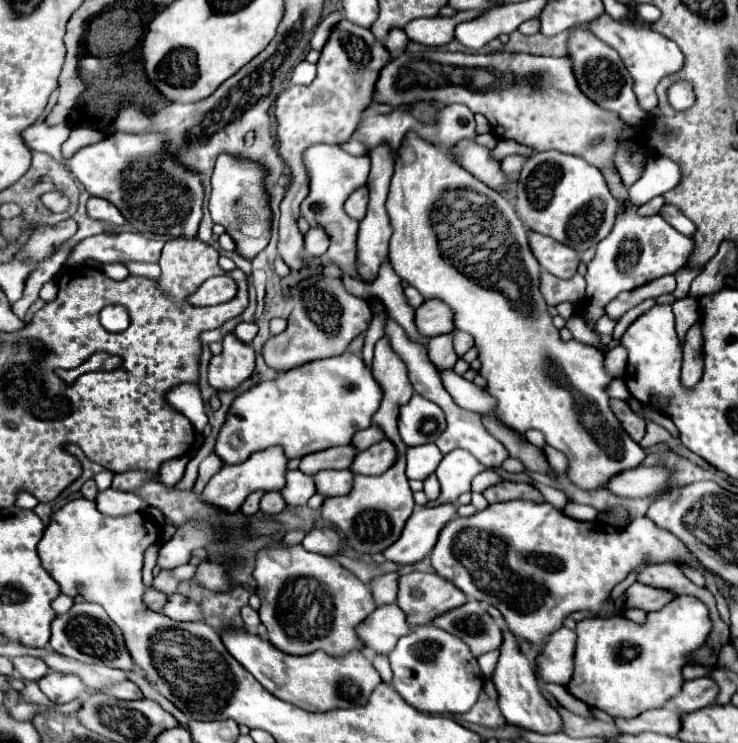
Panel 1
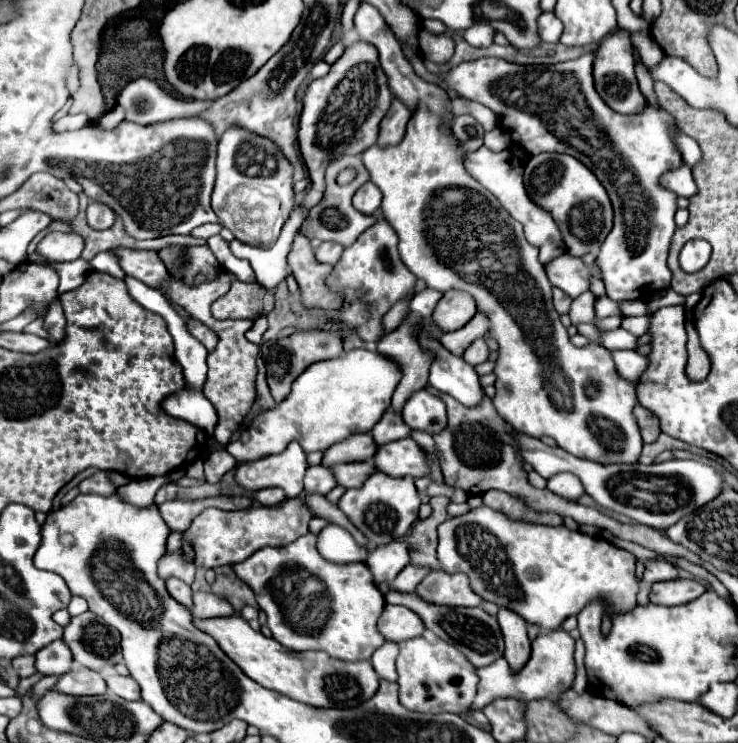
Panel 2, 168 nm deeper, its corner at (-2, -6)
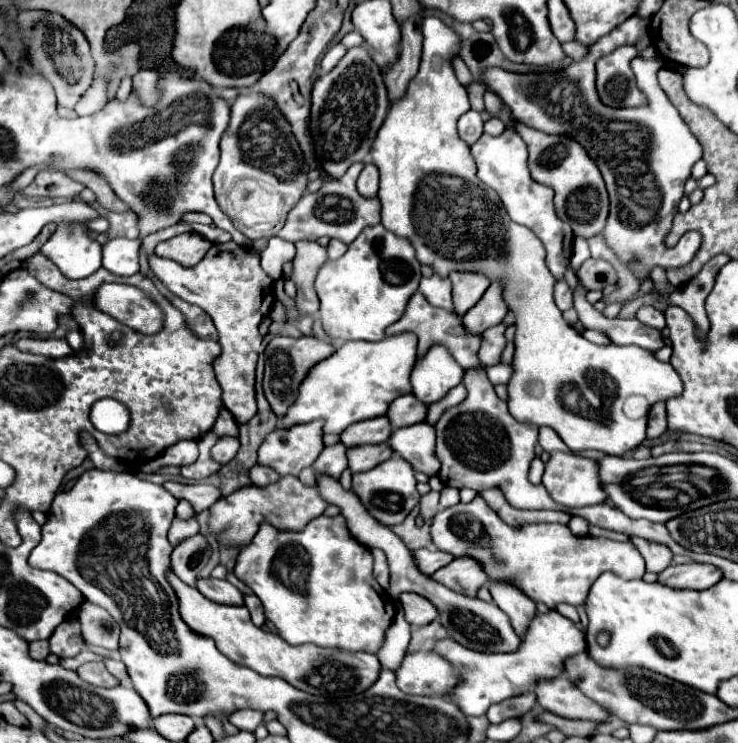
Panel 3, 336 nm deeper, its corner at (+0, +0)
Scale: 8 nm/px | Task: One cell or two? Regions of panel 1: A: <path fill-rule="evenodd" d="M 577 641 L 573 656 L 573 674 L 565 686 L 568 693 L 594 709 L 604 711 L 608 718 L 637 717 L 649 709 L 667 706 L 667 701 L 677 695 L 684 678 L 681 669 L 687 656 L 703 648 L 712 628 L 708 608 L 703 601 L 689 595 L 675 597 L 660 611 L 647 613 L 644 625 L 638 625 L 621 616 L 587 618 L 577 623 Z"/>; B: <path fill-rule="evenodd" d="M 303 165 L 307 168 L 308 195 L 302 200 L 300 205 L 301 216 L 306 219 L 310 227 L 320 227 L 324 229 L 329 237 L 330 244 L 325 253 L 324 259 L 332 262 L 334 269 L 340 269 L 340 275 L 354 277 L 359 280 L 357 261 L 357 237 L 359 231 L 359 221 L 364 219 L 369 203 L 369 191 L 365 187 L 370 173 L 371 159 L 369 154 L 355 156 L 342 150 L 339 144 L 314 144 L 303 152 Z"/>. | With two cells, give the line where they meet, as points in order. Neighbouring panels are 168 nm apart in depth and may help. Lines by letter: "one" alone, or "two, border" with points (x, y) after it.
A: one
B: two, border (364, 186), (360, 186), (342, 205), (342, 208), (358, 222)

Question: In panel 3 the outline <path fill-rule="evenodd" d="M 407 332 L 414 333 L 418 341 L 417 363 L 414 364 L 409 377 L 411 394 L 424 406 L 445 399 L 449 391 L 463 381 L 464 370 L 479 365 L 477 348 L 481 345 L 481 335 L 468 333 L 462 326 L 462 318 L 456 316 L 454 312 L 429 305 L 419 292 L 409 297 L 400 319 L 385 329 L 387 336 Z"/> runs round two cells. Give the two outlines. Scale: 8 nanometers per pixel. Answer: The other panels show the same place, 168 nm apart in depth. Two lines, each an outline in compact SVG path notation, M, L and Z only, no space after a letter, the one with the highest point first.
M415 292L412 297L409 297L408 304L405 305L405 311L401 314L400 319L385 329L387 336L407 332L416 335L418 341L417 360L427 355L431 347L441 346L450 353L462 369L466 370L479 365L477 348L480 348L481 345L481 335L468 333L462 326L462 318L456 316L454 312L429 305L428 301L425 301L425 297L421 296L419 292Z
M431 347L427 355L414 364L409 377L411 394L424 406L435 404L463 381L463 375L464 369L444 347Z

